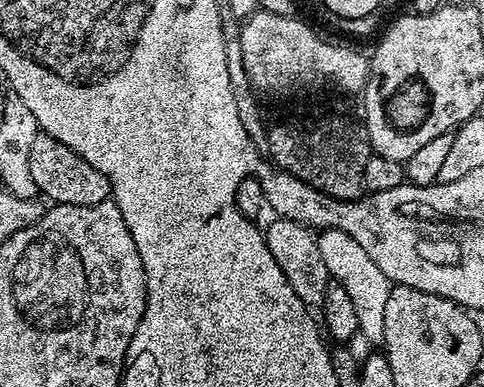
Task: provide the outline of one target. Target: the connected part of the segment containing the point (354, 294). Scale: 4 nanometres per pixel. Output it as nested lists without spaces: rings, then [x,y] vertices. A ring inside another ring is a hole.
[[[325,228],[319,232],[317,239],[329,276],[340,283],[350,296],[350,301],[354,305],[354,314],[358,317],[359,334],[362,339],[364,335],[368,343],[383,344],[386,301],[389,300],[394,285],[382,269],[371,260],[369,253],[359,245],[357,239],[350,237],[344,230]]]

